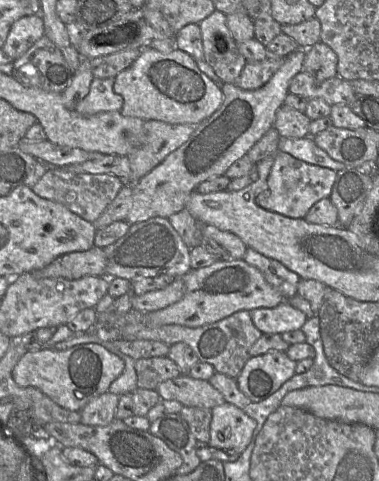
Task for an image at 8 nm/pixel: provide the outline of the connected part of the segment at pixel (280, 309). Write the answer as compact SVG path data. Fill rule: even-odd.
M283 301L274 308L257 308L250 312L254 325L262 334L282 334L301 330L307 316L294 308L288 301Z

